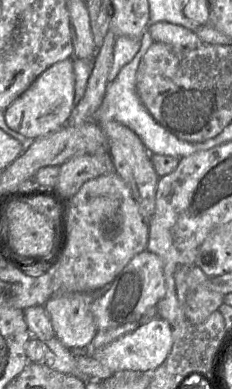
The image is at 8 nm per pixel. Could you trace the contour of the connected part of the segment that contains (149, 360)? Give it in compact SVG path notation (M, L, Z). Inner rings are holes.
M155 317L100 349L90 349L89 344L87 355L99 360L113 373L123 370L155 370L166 360L171 351L172 343L172 326L161 317Z

